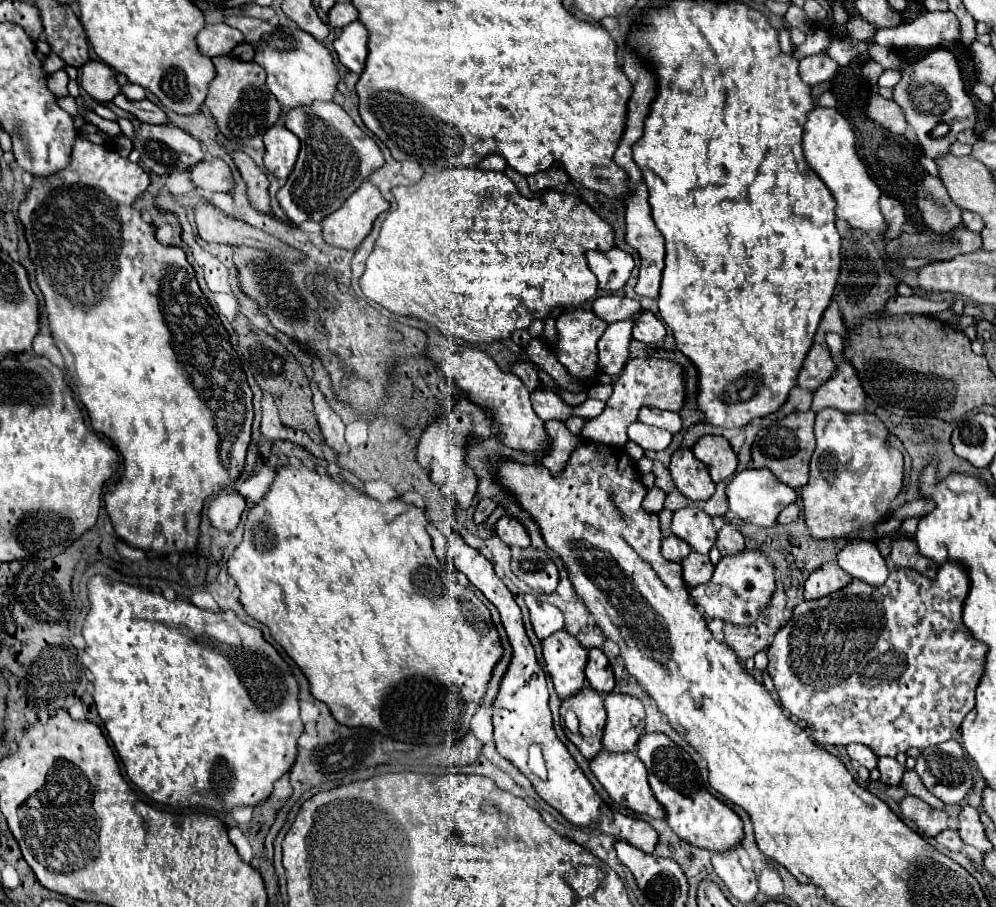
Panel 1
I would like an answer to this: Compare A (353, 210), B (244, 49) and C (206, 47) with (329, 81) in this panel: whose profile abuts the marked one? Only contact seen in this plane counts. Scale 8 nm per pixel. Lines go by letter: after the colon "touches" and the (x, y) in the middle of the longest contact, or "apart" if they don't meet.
A: apart
B: touches (253, 48)
C: touches (234, 27)

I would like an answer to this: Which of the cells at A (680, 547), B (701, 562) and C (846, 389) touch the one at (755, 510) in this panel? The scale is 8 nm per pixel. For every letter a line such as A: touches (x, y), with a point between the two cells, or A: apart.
A: apart
B: apart
C: apart

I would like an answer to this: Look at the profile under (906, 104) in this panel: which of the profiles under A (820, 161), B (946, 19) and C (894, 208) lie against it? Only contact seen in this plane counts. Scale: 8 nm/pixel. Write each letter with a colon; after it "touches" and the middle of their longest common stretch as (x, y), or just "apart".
A: apart
B: touches (886, 46)
C: apart

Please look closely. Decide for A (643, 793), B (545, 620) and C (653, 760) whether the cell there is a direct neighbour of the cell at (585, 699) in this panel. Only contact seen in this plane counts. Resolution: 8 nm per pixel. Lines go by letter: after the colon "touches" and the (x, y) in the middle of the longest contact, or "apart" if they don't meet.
A: touches (596, 755)
B: apart
C: apart

